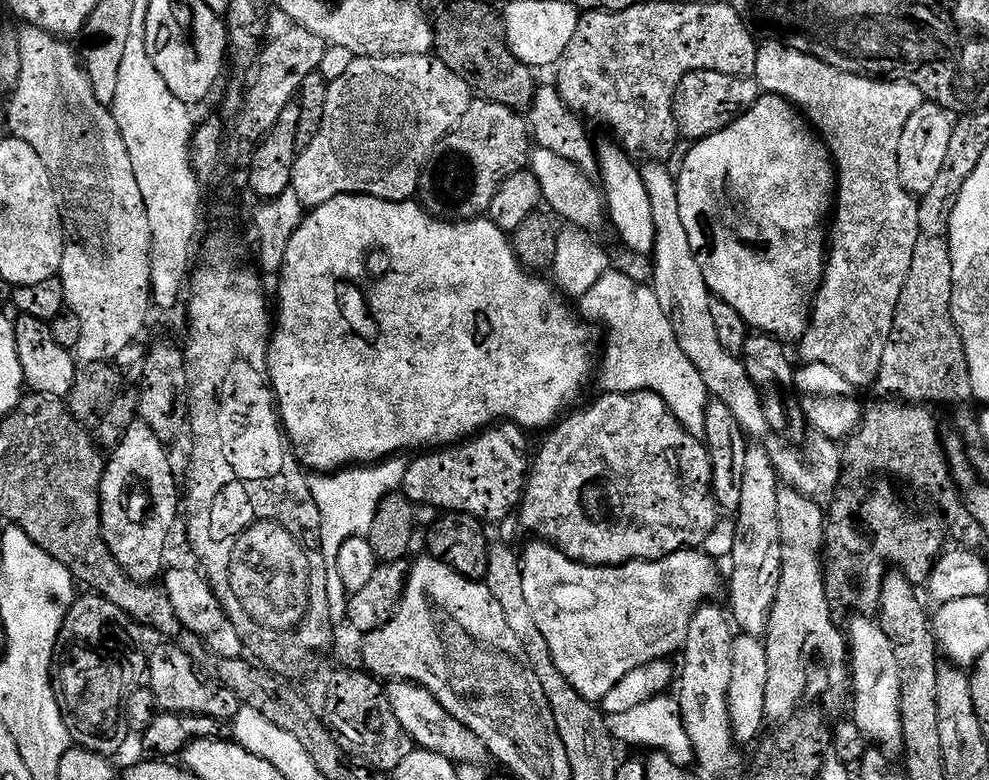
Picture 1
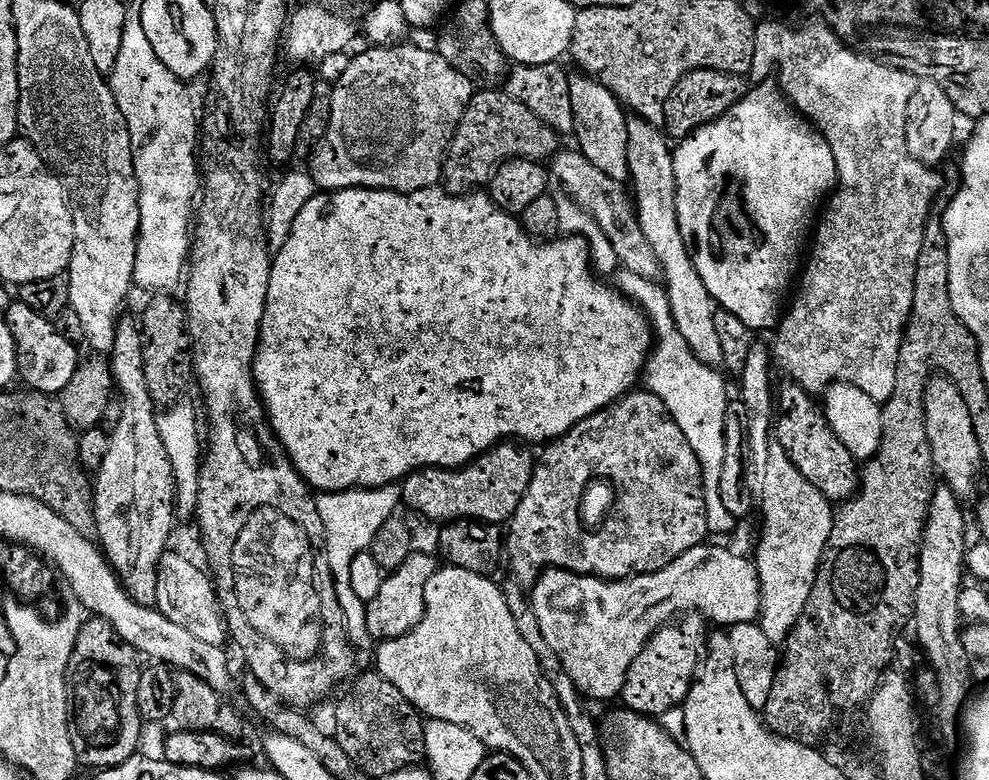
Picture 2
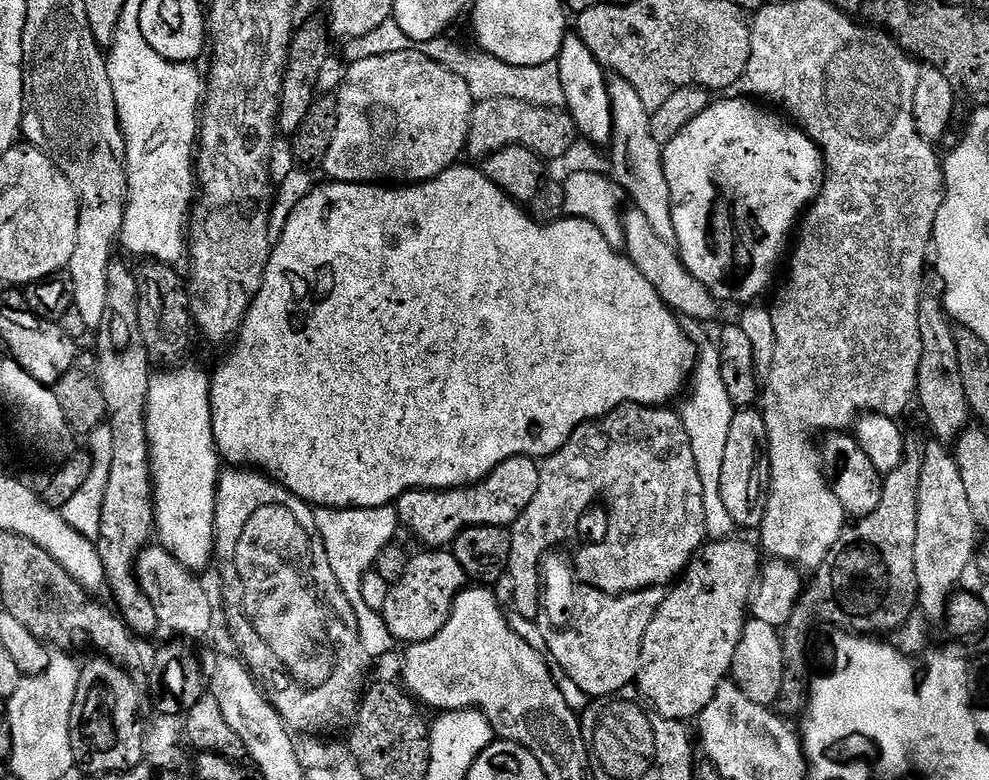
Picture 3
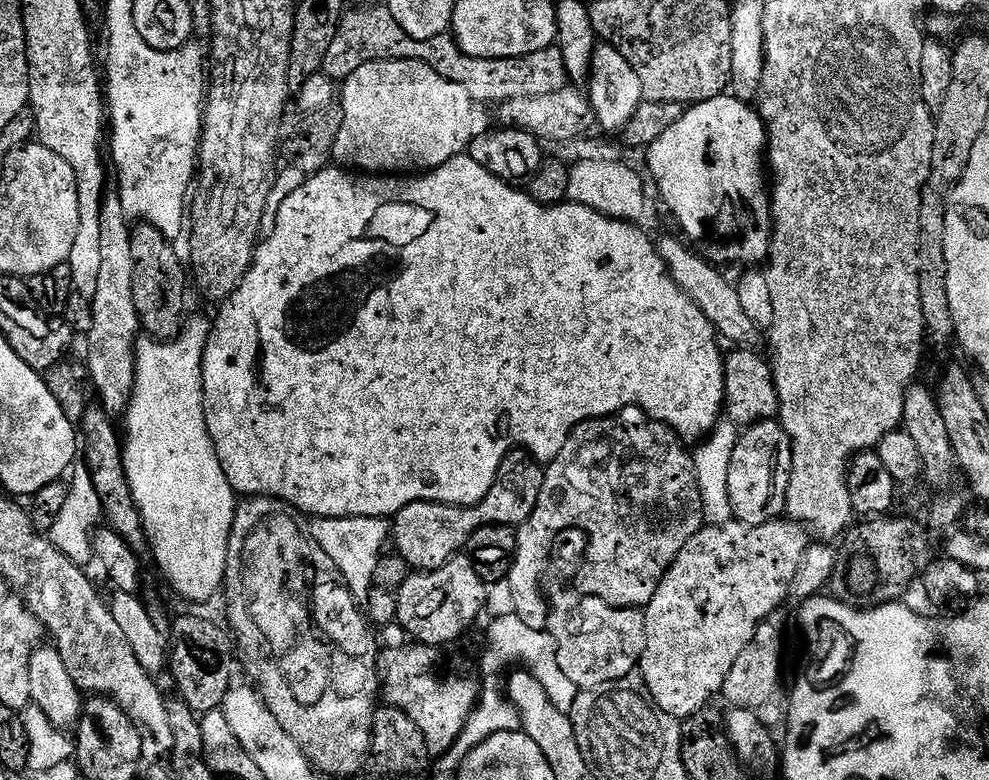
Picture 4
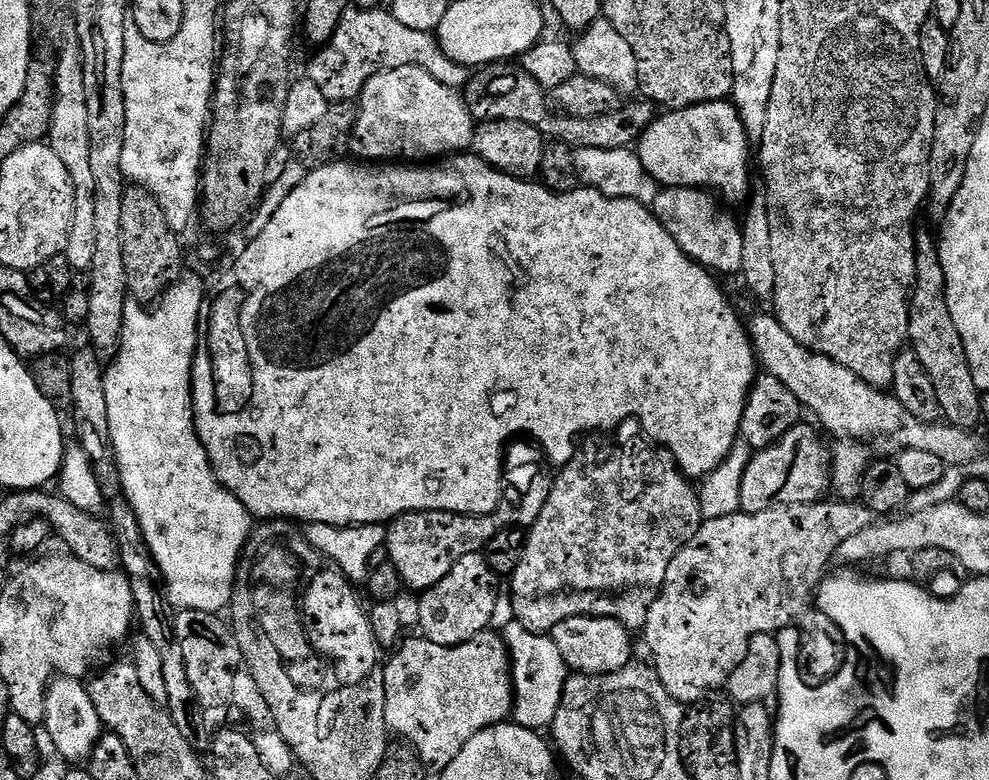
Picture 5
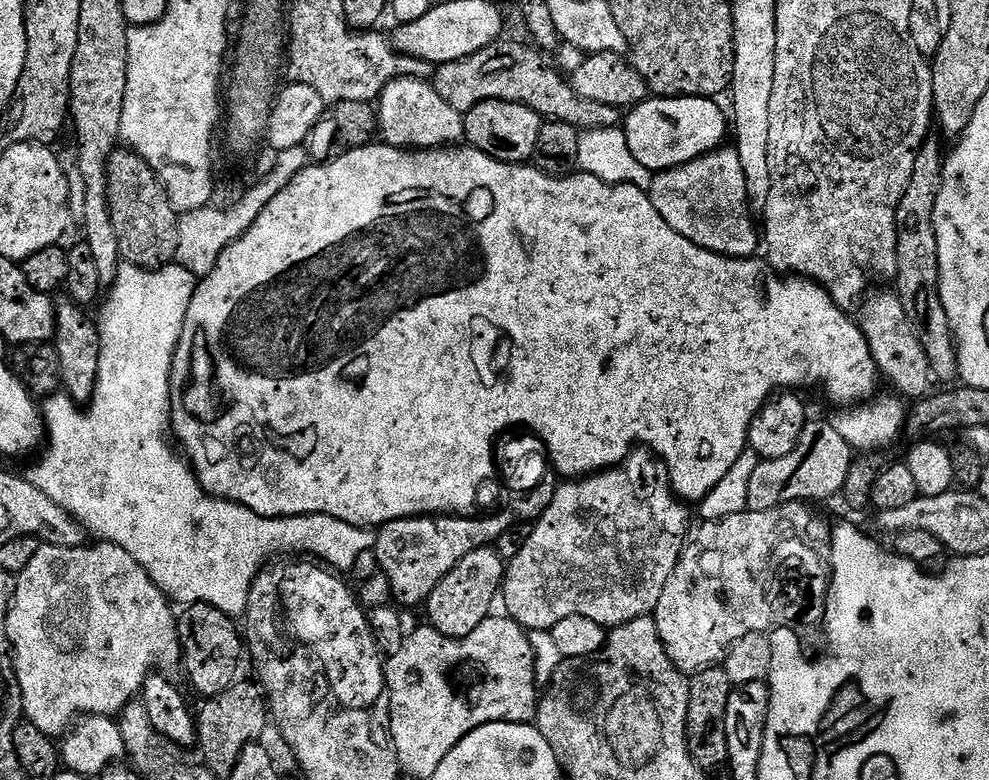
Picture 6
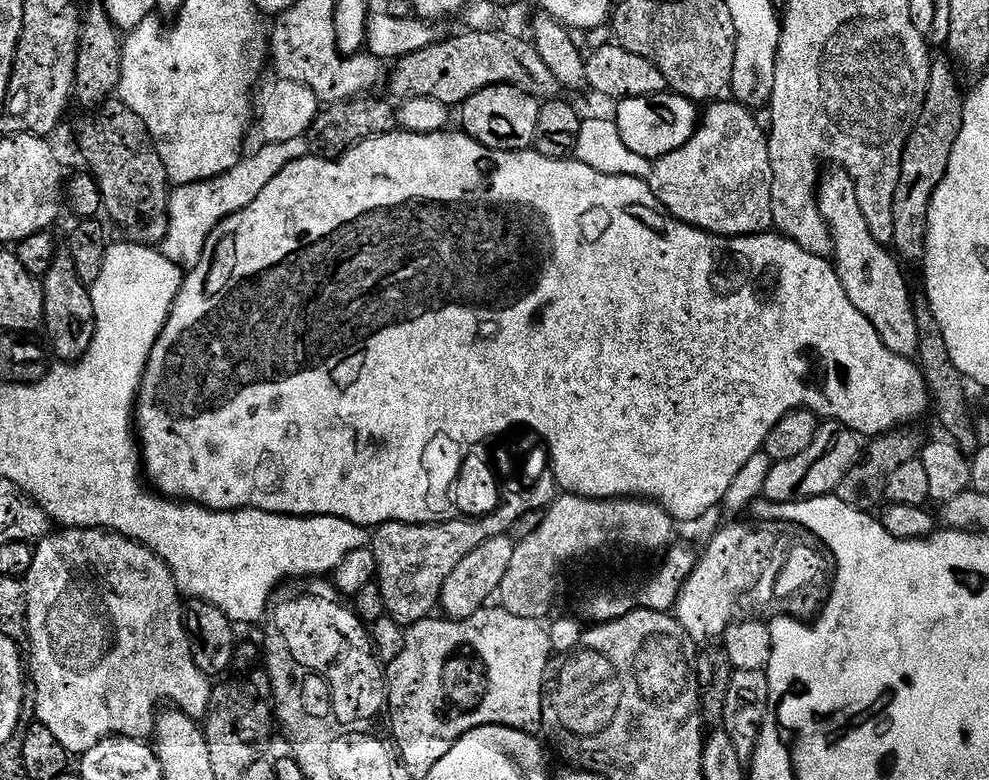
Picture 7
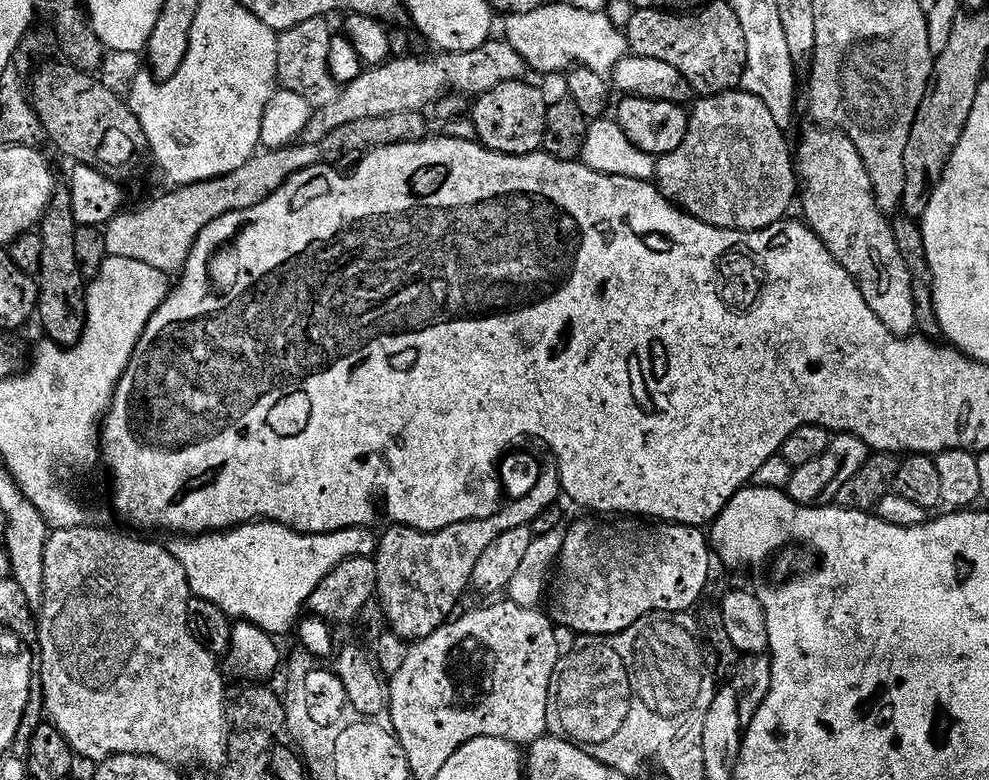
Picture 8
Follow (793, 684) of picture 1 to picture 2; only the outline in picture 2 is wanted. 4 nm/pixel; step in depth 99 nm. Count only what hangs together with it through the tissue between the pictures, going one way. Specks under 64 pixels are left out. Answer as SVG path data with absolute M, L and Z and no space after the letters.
M779 442L773 443L770 459L766 461L766 482L762 493L764 499L764 537L760 540L760 549L754 555L756 571L760 574L761 615L758 625L773 644L782 644L788 639L798 618L805 612L806 602L812 593L816 581L816 571L820 569L820 560L830 538L834 519L833 505L820 493L794 466Z

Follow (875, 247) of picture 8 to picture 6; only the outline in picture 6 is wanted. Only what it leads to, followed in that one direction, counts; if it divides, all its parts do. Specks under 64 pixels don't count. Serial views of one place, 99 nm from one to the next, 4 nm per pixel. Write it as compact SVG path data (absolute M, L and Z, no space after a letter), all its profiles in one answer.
M892 290L874 292L863 301L864 320L862 319L862 327L864 336L868 339L872 357L883 379L887 383L889 380L897 388L895 391L908 402L923 400L933 395L934 377L930 358L926 358L926 350L922 350L922 342L918 338L916 327L910 322L906 310L902 310L899 296Z

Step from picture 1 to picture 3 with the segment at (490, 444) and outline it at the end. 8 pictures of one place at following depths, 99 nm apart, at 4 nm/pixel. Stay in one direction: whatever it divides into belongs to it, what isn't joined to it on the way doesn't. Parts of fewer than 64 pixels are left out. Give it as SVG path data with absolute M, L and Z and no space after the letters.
M515 456L502 462L494 471L478 484L469 484L466 488L411 488L402 494L395 502L396 512L400 515L400 523L409 527L413 537L424 543L428 550L444 550L453 544L458 534L464 528L473 528L479 524L508 528L530 506L534 494L538 494L538 478L540 477L540 464L530 456Z

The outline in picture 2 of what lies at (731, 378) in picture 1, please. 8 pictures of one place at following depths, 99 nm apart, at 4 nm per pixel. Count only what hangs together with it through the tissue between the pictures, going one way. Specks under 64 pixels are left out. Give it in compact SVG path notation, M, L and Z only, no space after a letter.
M639 118L628 120L628 180L631 195L636 205L636 216L642 226L642 234L650 241L650 250L660 263L662 284L668 291L670 308L678 331L686 340L690 350L708 365L723 365L722 345L718 342L718 330L714 330L714 318L718 305L706 290L694 262L686 250L682 230L678 226L676 209L676 183L674 182L673 145L667 135L656 124L648 124Z

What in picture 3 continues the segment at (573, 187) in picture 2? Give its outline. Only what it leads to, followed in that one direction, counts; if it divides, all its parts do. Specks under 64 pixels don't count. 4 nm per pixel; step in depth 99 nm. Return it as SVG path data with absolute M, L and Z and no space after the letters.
M635 206L625 207L622 219L624 221L623 251L628 259L634 262L634 266L642 274L642 278L646 278L646 282L650 282L650 286L654 286L654 290L658 290L658 294L668 303L673 312L681 317L712 322L716 316L717 297L712 296L710 290L706 290L706 286L702 286L702 282L698 282L698 278L694 278L688 273L684 263L680 261L679 251L669 241L658 238L658 234L654 234L654 230L650 230L650 222L647 221L646 214L642 214L642 210L638 210Z

